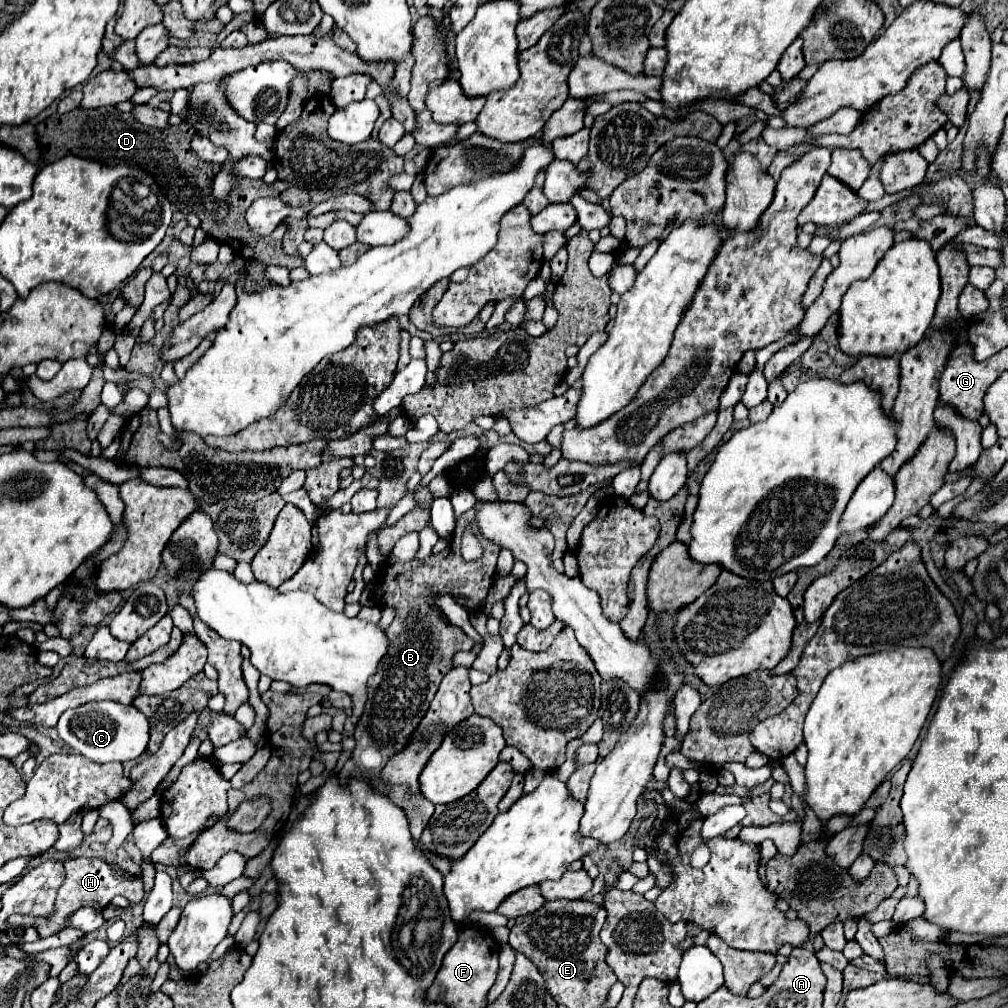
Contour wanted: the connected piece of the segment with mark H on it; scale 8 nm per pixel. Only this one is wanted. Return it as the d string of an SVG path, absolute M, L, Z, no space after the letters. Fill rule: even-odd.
M72 859L72 861L64 861L64 869L66 869L66 879L62 883L62 887L58 889L58 897L56 897L55 910L50 917L34 917L32 915L14 914L10 916L10 927L18 927L18 929L28 929L34 927L38 931L38 937L50 937L56 935L58 931L62 931L66 927L66 919L78 911L80 907L94 907L98 911L102 911L106 905L110 905L110 901L116 895L124 895L130 903L140 903L144 897L142 891L142 881L136 879L134 875L130 875L128 871L124 871L122 875L116 875L114 869L104 861L104 859Z

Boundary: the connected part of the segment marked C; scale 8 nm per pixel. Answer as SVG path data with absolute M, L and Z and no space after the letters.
M114 701L86 703L76 709L68 709L62 713L56 729L66 745L70 745L76 753L96 763L108 763L108 761L124 763L138 759L148 745L146 717L138 709L134 709L134 705L120 705Z

